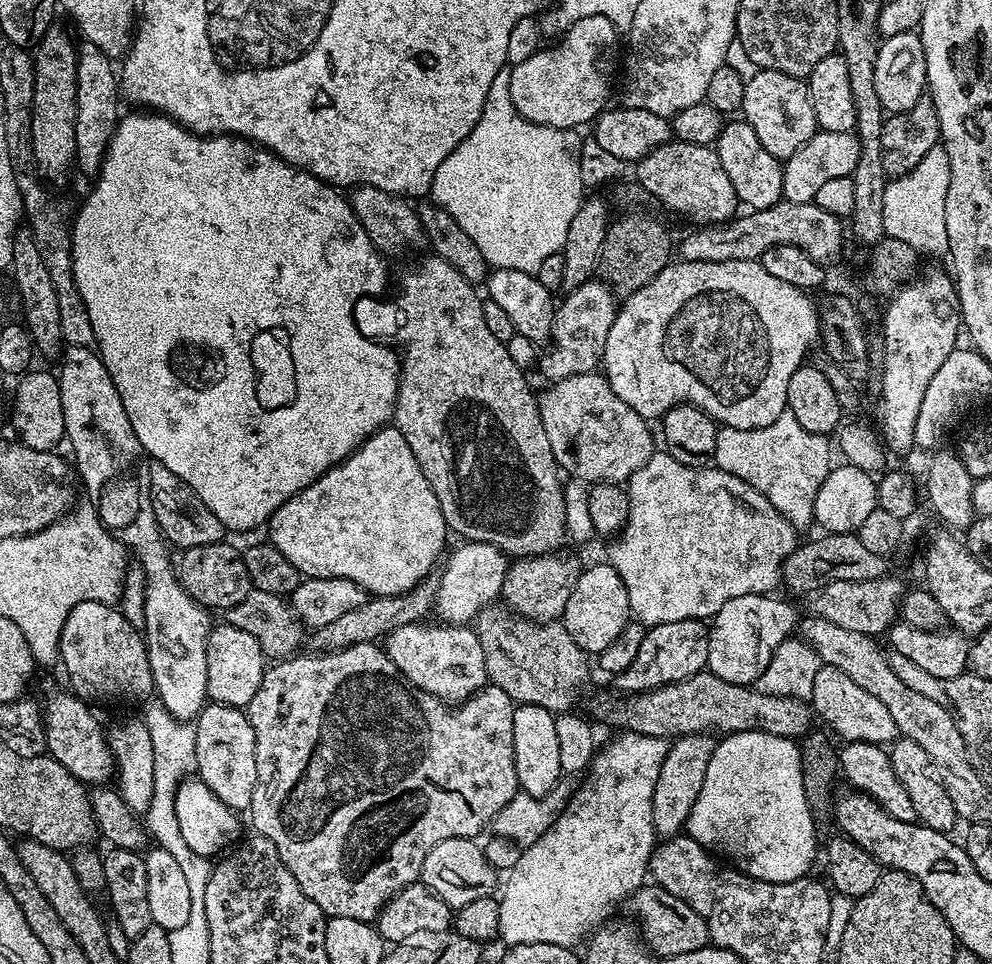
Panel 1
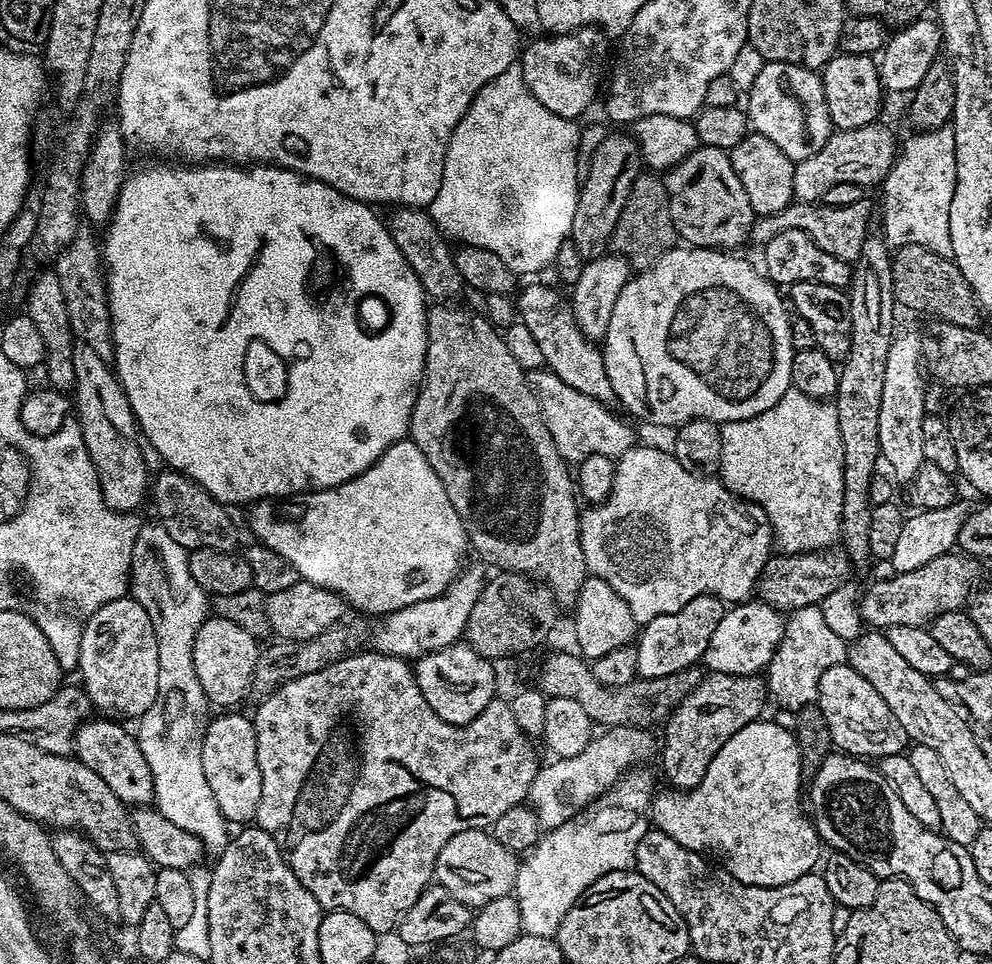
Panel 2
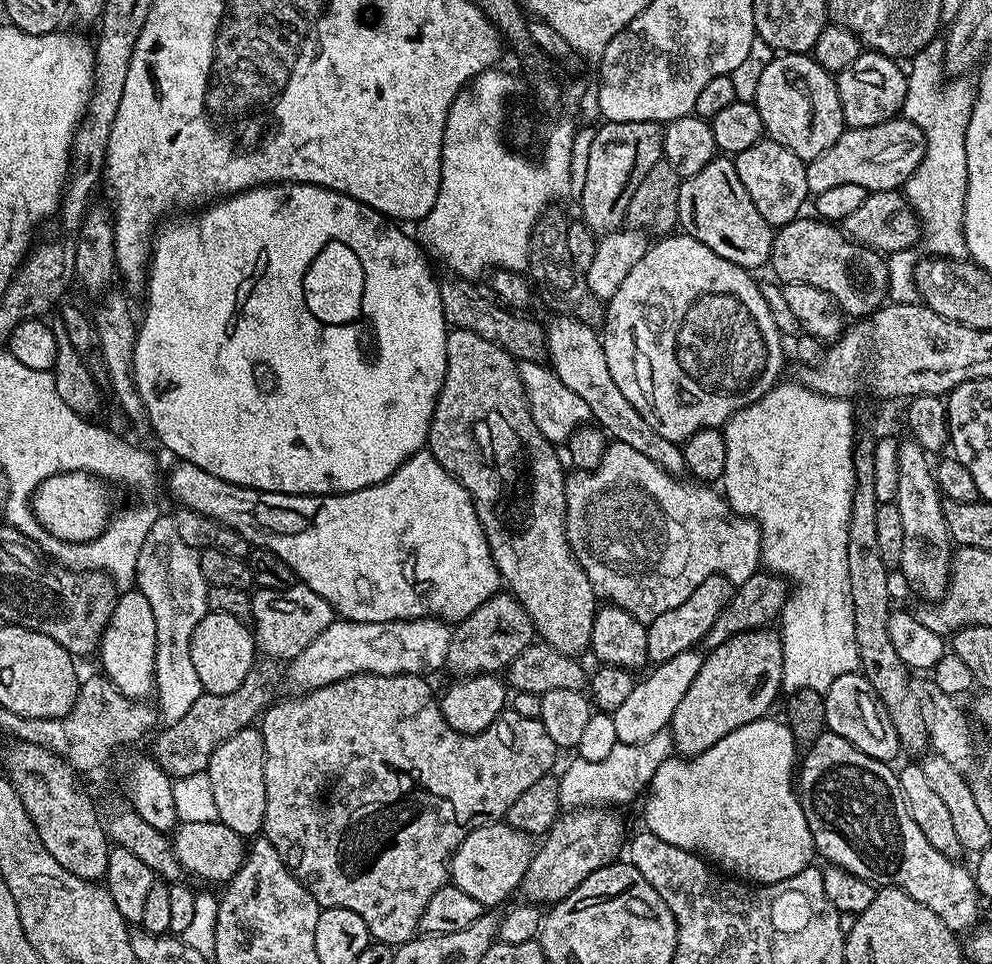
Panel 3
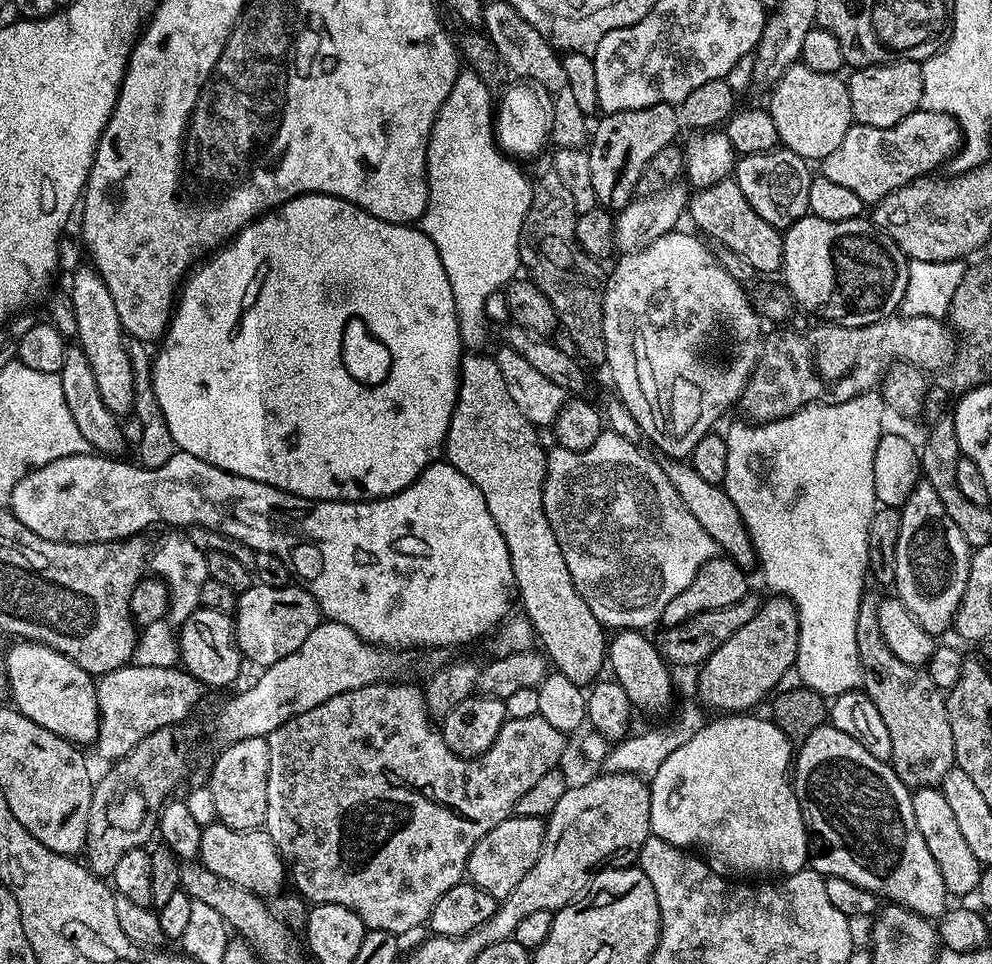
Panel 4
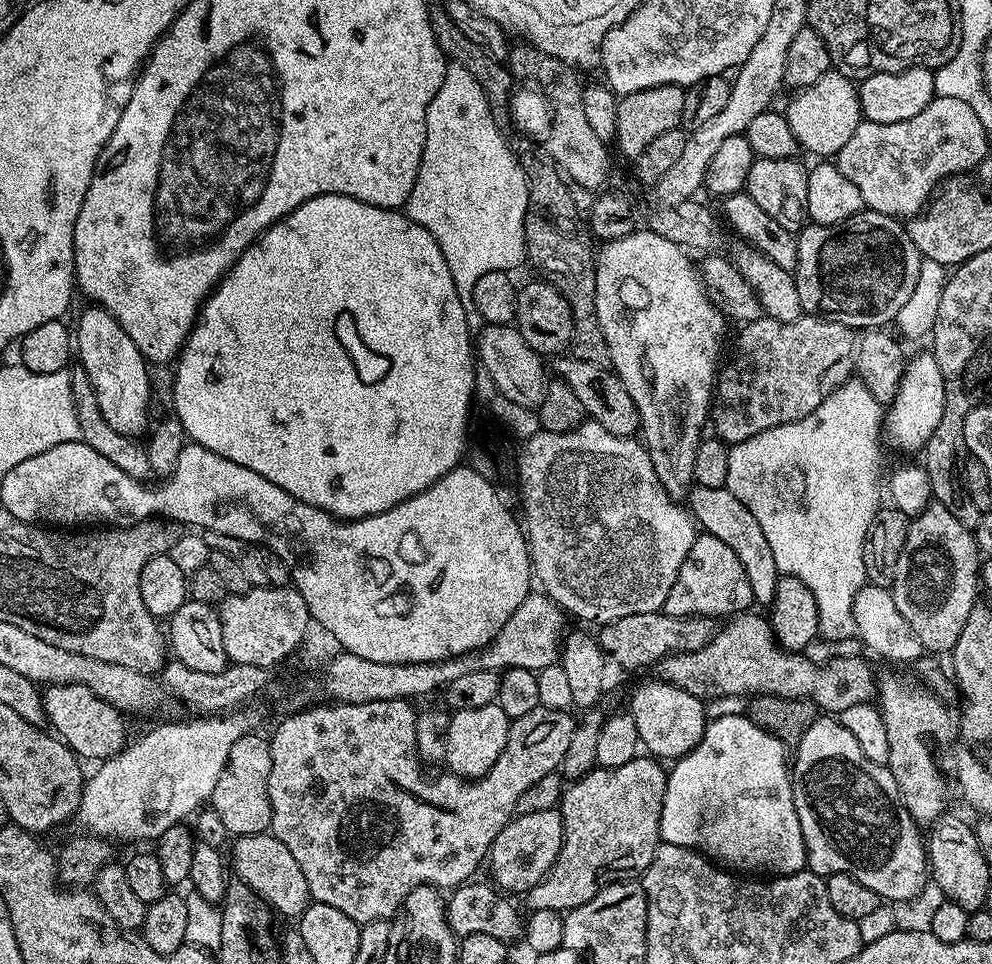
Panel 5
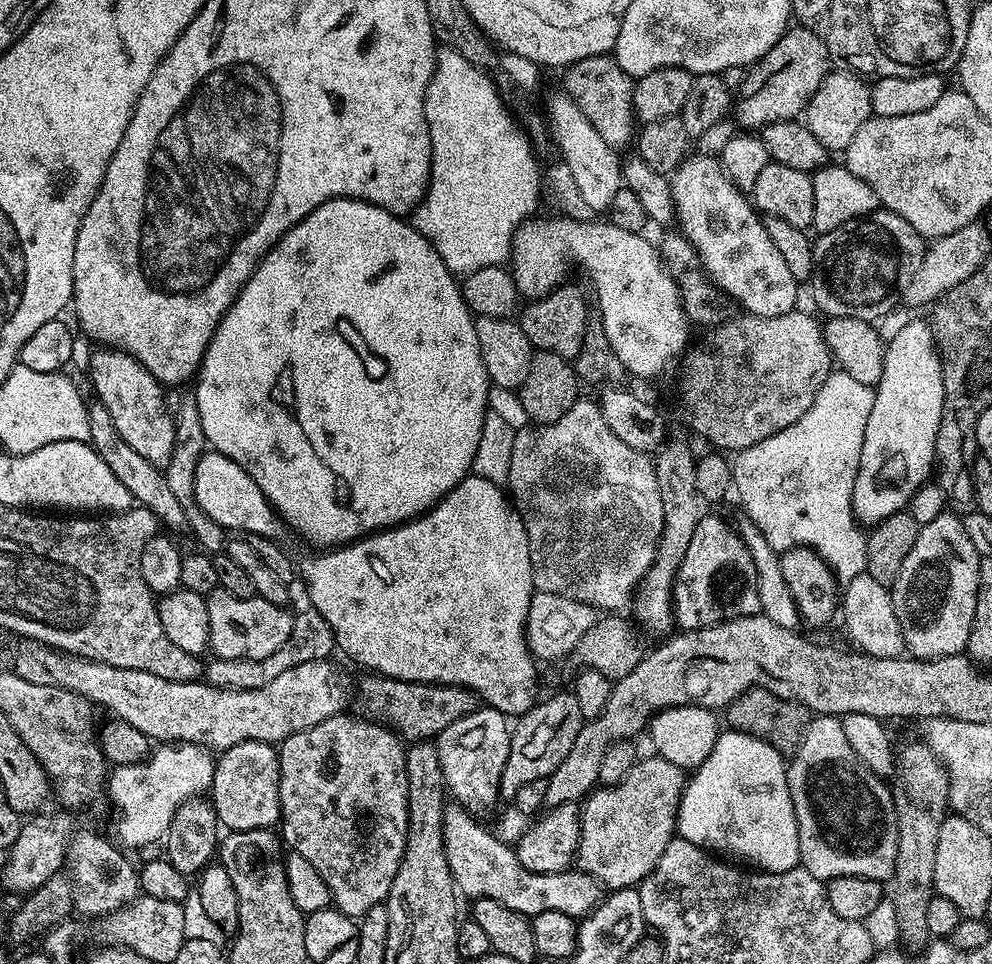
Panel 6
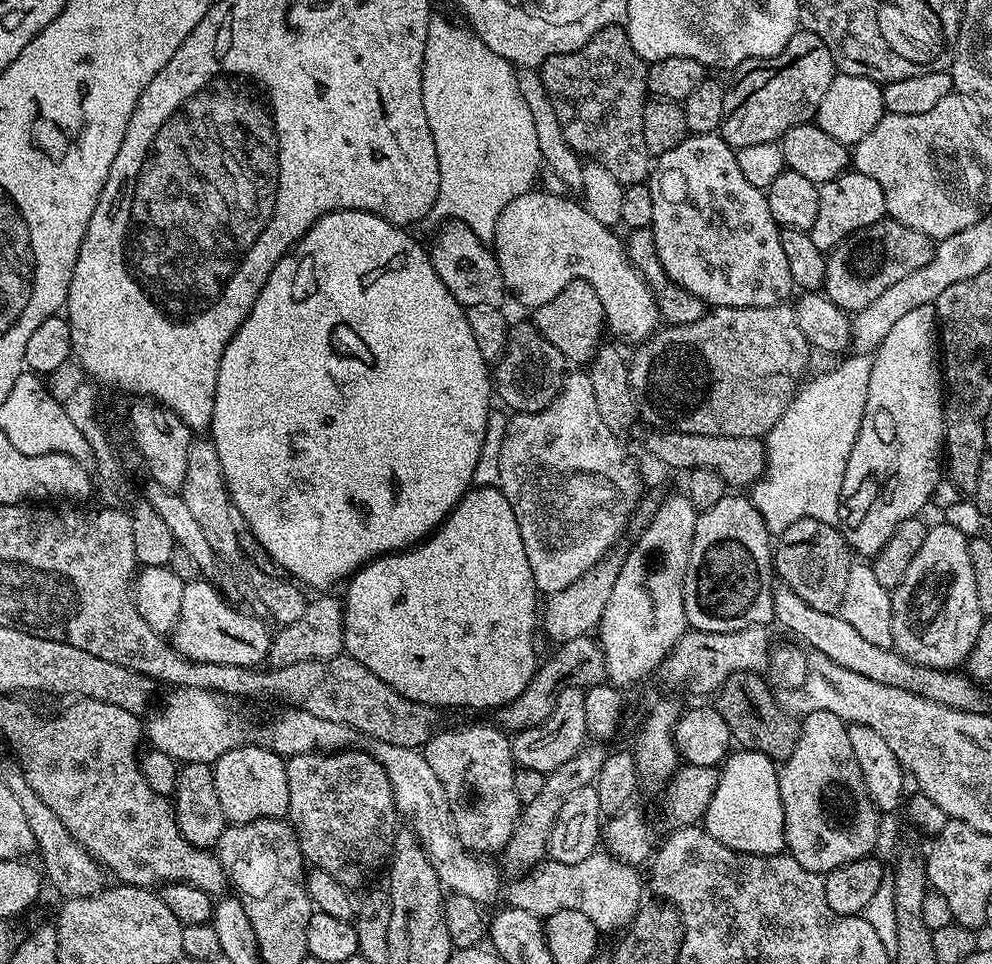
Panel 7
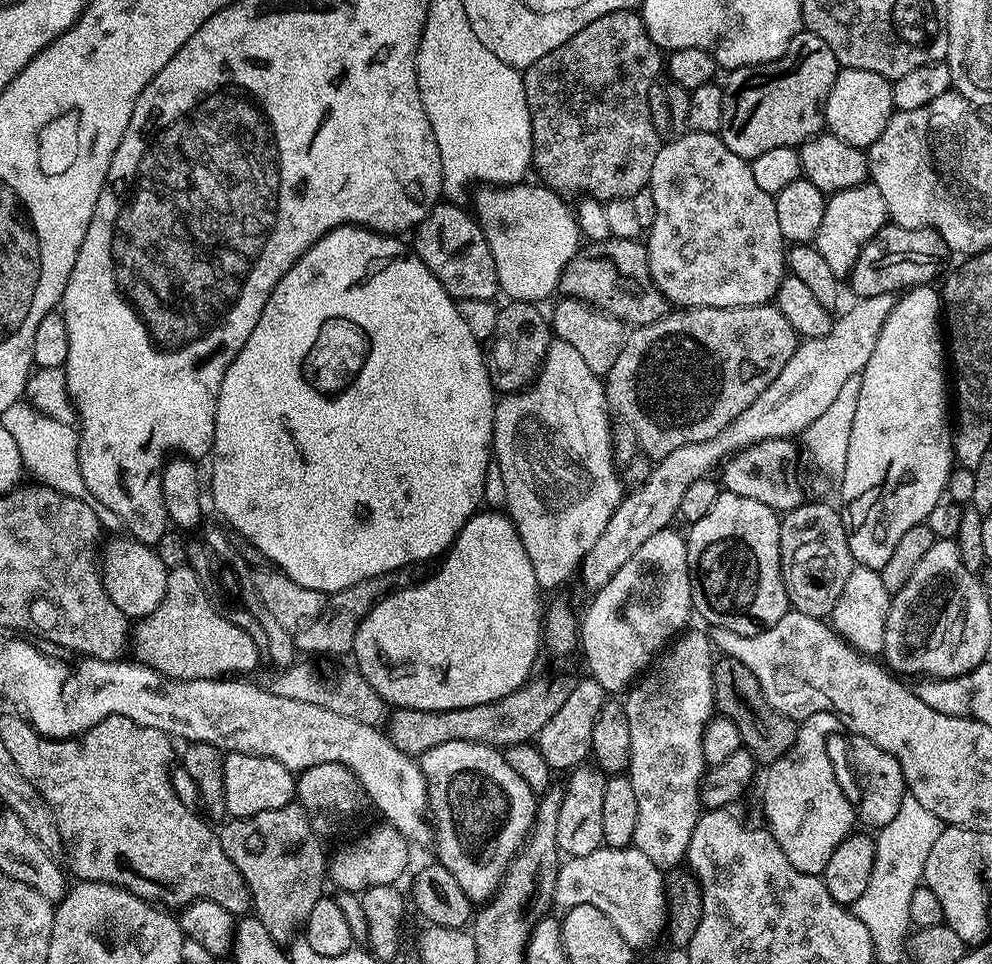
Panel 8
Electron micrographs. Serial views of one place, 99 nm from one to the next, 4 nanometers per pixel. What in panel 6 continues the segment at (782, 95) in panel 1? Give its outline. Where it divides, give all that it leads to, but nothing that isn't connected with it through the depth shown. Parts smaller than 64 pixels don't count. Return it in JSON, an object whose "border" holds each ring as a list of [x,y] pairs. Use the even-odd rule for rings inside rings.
{"border":[[[843,70],[829,71],[828,77],[818,86],[818,90],[810,98],[807,108],[802,113],[803,123],[808,125],[810,134],[828,148],[829,153],[840,154],[850,146],[854,134],[862,130],[862,126],[872,119],[872,89],[869,81],[854,72]]]}

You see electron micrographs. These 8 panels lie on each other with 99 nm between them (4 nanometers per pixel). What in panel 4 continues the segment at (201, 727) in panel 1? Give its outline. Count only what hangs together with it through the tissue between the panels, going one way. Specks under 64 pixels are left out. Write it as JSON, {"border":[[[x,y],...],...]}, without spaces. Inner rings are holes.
{"border":[[[263,736],[242,738],[219,749],[212,773],[206,786],[212,795],[211,803],[216,811],[215,819],[230,826],[230,830],[254,830],[264,828],[266,818],[266,774],[270,774],[270,746]]]}

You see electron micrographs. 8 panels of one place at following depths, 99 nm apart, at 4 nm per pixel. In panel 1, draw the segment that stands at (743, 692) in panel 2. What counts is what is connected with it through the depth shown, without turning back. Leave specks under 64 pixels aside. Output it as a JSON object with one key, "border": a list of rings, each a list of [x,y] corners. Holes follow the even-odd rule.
{"border":[[[708,734],[677,736],[669,743],[662,771],[658,774],[658,786],[654,786],[652,807],[654,830],[661,841],[670,840],[685,831],[690,810],[694,810],[694,802],[698,802],[702,782],[706,779],[706,766],[710,766],[716,745],[717,741]]]}

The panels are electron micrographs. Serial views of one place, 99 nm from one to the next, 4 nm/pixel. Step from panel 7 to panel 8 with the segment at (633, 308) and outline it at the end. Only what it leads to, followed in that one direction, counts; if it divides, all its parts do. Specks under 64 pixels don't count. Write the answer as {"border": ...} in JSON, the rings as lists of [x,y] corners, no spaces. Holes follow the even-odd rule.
{"border":[[[543,183],[505,184],[503,186],[484,186],[476,196],[474,215],[482,234],[486,234],[486,242],[490,246],[490,254],[494,254],[494,266],[498,274],[500,292],[508,295],[509,301],[521,300],[527,304],[539,305],[540,300],[555,293],[560,286],[562,270],[566,270],[573,258],[581,251],[582,233],[580,223],[576,221],[575,211],[563,200],[559,191],[553,190]]]}

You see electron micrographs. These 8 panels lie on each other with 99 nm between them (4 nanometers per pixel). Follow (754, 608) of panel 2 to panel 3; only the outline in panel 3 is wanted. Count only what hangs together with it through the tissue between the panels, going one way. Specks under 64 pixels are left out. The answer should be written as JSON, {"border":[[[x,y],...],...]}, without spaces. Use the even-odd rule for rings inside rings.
{"border":[[[696,648],[683,651],[666,662],[655,665],[644,680],[639,679],[626,701],[611,715],[615,741],[624,745],[641,745],[642,742],[649,741],[656,734],[665,731],[671,725],[675,707],[682,702],[683,695],[701,670],[704,657]]]}

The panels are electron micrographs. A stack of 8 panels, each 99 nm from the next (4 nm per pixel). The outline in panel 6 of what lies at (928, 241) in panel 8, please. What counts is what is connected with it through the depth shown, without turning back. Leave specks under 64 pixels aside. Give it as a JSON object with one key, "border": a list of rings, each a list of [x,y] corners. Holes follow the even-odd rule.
{"border":[[[877,210],[871,216],[838,226],[838,230],[819,233],[812,246],[812,300],[824,311],[825,317],[849,316],[879,321],[879,316],[886,315],[896,303],[901,303],[906,286],[910,286],[910,280],[918,274],[918,266],[922,266],[925,251],[925,237],[918,235],[906,218],[887,210]]]}

